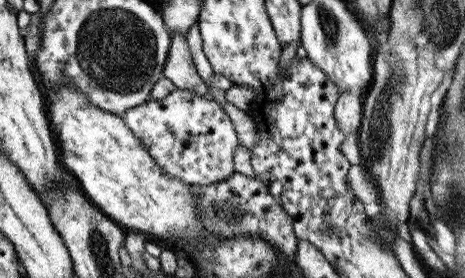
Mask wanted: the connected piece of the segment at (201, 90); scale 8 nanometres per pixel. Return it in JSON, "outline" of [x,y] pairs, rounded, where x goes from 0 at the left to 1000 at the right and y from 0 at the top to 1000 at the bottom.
{"outline":[[[370,112],[368,126],[370,165],[361,187],[351,273],[368,284],[381,320],[413,324],[426,342],[460,360],[449,320],[445,320],[445,306],[419,248],[400,133],[376,112]]]}

